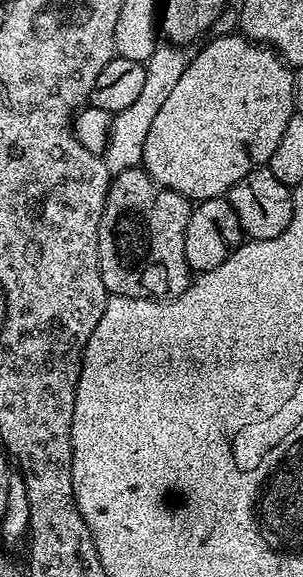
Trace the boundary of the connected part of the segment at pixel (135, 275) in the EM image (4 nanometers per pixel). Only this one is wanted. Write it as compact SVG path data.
M141 166L111 179L98 231L100 278L104 278L110 296L169 300L184 294L192 279L184 258L184 234L191 207L185 196L160 186Z

